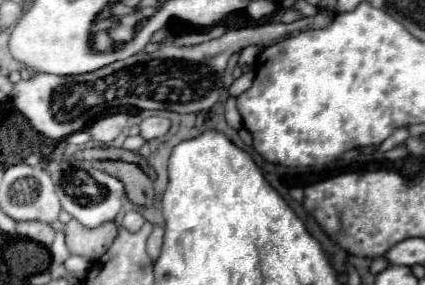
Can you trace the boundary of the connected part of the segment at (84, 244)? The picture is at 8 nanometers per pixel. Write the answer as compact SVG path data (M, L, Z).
M71 219L65 225L65 239L69 251L73 255L87 257L89 261L97 261L111 247L115 237L117 237L117 227L113 221L103 223L101 227L95 229L77 223L77 219Z

